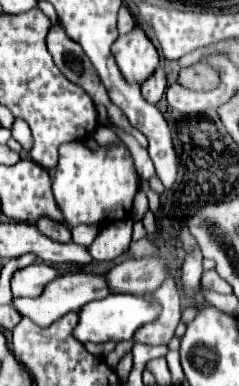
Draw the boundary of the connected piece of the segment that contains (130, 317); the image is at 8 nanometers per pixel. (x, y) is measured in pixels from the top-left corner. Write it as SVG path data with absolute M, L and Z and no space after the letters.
M114 293L108 295L106 299L94 301L94 303L86 303L86 307L82 307L80 321L78 327L74 331L74 337L80 343L86 341L94 341L94 343L102 343L102 341L130 341L134 337L134 333L148 323L154 323L160 317L160 303L154 299L146 299L146 297L138 297L138 295L128 295L128 293Z

